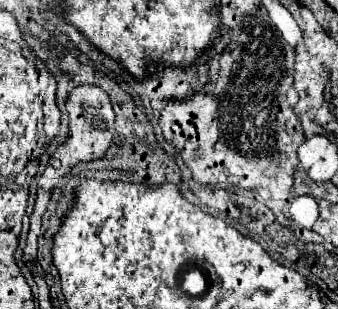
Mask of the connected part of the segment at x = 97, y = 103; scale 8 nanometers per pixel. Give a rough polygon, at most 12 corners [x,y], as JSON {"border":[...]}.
{"border":[[98,87],[68,97],[70,137],[38,181],[23,260],[37,260],[42,215],[58,181],[110,149],[116,127]]}

